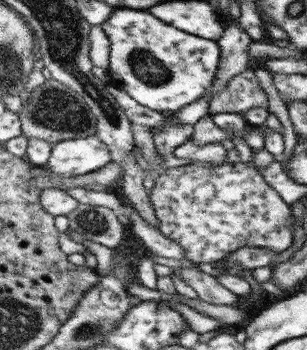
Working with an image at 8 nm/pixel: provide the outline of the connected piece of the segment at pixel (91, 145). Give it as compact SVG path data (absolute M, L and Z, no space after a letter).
M89 136L58 141L45 164L50 172L78 176L95 171L109 161L108 147L97 136Z

